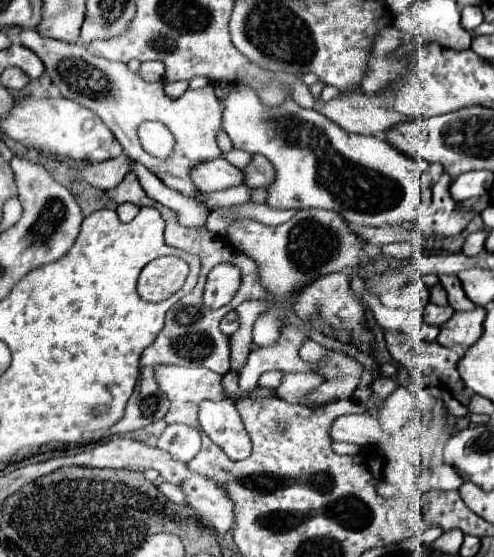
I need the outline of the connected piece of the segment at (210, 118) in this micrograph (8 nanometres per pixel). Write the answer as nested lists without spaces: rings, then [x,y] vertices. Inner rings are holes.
[[[27,28],[21,30],[21,44],[31,48],[41,58],[41,62],[45,64],[47,76],[61,90],[65,98],[75,100],[85,108],[91,108],[107,124],[107,128],[121,142],[125,154],[131,160],[147,166],[169,188],[179,190],[185,196],[193,196],[201,200],[197,194],[197,188],[193,186],[189,178],[189,170],[193,164],[221,156],[215,136],[217,136],[217,130],[221,130],[223,108],[209,80],[205,78],[191,80],[189,82],[191,90],[187,90],[181,98],[171,100],[163,94],[161,82],[145,82],[141,80],[139,74],[129,72],[127,64],[91,56],[83,44],[65,44],[65,42],[57,42],[51,38],[43,38],[37,34],[37,30],[27,30]],[[195,88],[201,88],[201,90],[195,90]],[[145,120],[163,122],[175,136],[175,148],[169,158],[161,160],[161,158],[153,158],[147,152],[143,152],[139,138],[137,138],[137,126]]]

